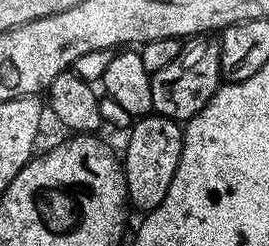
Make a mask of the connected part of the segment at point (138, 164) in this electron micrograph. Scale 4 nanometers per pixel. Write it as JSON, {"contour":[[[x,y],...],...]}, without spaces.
{"contour":[[[143,116],[132,125],[127,138],[127,151],[121,154],[123,175],[127,181],[127,197],[130,205],[142,212],[150,212],[165,200],[169,184],[177,172],[183,147],[183,126],[171,118]]]}

